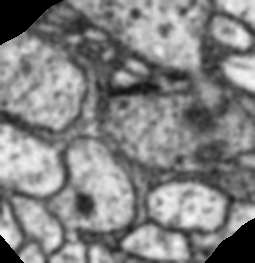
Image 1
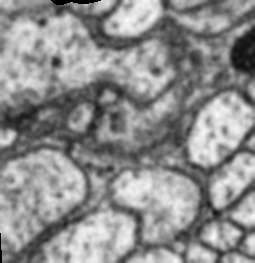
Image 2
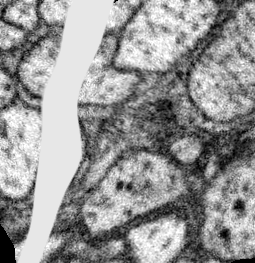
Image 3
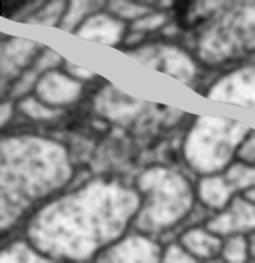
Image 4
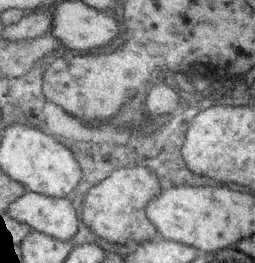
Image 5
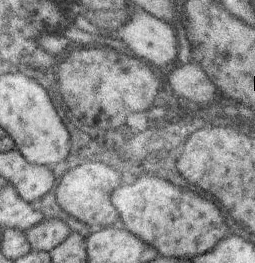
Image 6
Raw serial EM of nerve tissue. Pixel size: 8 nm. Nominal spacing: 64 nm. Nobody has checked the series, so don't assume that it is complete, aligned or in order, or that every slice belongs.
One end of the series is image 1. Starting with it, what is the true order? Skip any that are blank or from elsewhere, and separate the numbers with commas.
1, 2, 5, 3, 6, 4

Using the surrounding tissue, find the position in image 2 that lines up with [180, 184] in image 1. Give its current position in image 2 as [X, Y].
[196, 131]

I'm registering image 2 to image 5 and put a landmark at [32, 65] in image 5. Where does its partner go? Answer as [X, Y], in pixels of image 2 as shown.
[187, 31]

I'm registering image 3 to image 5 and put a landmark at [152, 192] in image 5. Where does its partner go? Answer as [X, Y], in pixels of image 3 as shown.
[134, 69]

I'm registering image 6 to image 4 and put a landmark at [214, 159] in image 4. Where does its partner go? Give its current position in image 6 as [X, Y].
[35, 147]

